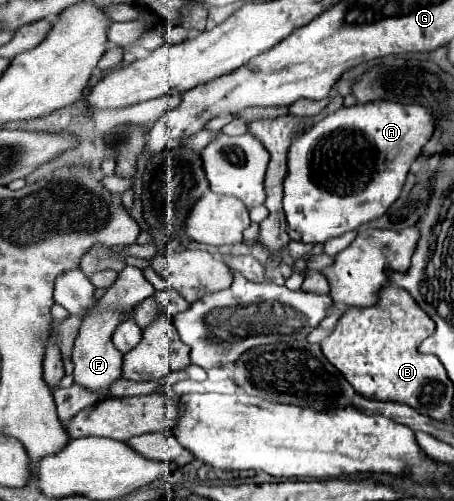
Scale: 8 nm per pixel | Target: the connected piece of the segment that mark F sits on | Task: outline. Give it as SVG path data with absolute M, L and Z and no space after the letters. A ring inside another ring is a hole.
M124 266L124 270L118 274L118 280L114 282L114 286L110 286L106 290L106 294L102 296L100 306L82 320L80 334L74 342L74 352L72 352L76 384L80 384L82 388L88 388L92 392L100 392L104 398L108 396L112 382L116 382L122 372L122 354L114 348L110 336L112 336L116 324L122 322L122 314L126 314L130 308L134 308L142 300L150 298L152 294L154 294L154 288L144 280L142 270L138 270L134 266Z

